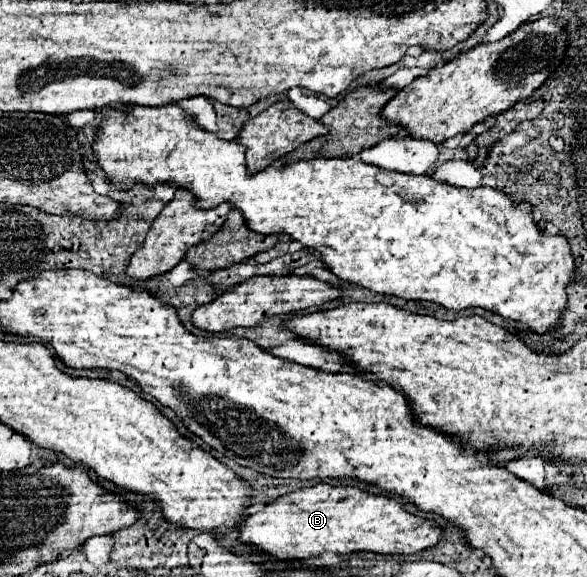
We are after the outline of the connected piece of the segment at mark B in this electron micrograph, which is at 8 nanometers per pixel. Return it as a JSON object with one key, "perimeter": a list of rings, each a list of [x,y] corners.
{"perimeter":[[[327,483],[303,487],[273,499],[239,523],[239,543],[255,547],[273,561],[309,559],[325,551],[337,555],[357,551],[383,555],[419,553],[433,547],[439,539],[439,527],[431,527],[427,519],[409,515],[393,497],[373,495],[359,487],[331,487]]]}

